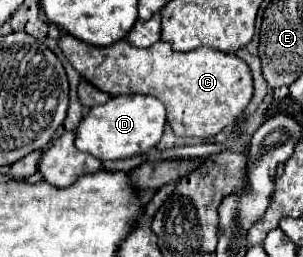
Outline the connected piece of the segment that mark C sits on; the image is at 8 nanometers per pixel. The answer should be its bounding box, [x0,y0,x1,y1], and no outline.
[60,30,252,138]

